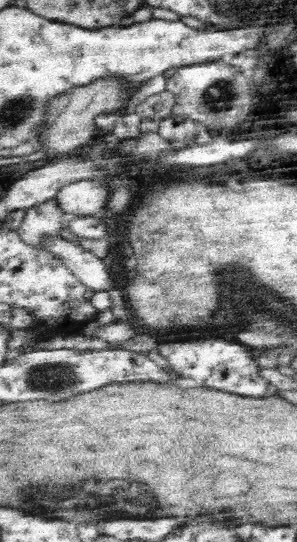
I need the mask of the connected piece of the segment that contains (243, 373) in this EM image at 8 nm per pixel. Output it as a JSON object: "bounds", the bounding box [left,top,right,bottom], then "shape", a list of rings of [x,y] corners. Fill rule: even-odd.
{"bounds":[159,338,270,399],"shape":[[[204,338],[204,340],[182,340],[180,344],[159,344],[159,353],[172,365],[174,371],[184,378],[196,381],[198,386],[206,386],[212,390],[240,395],[241,397],[264,399],[269,397],[270,380],[262,374],[258,364],[257,351],[244,343]]]}

